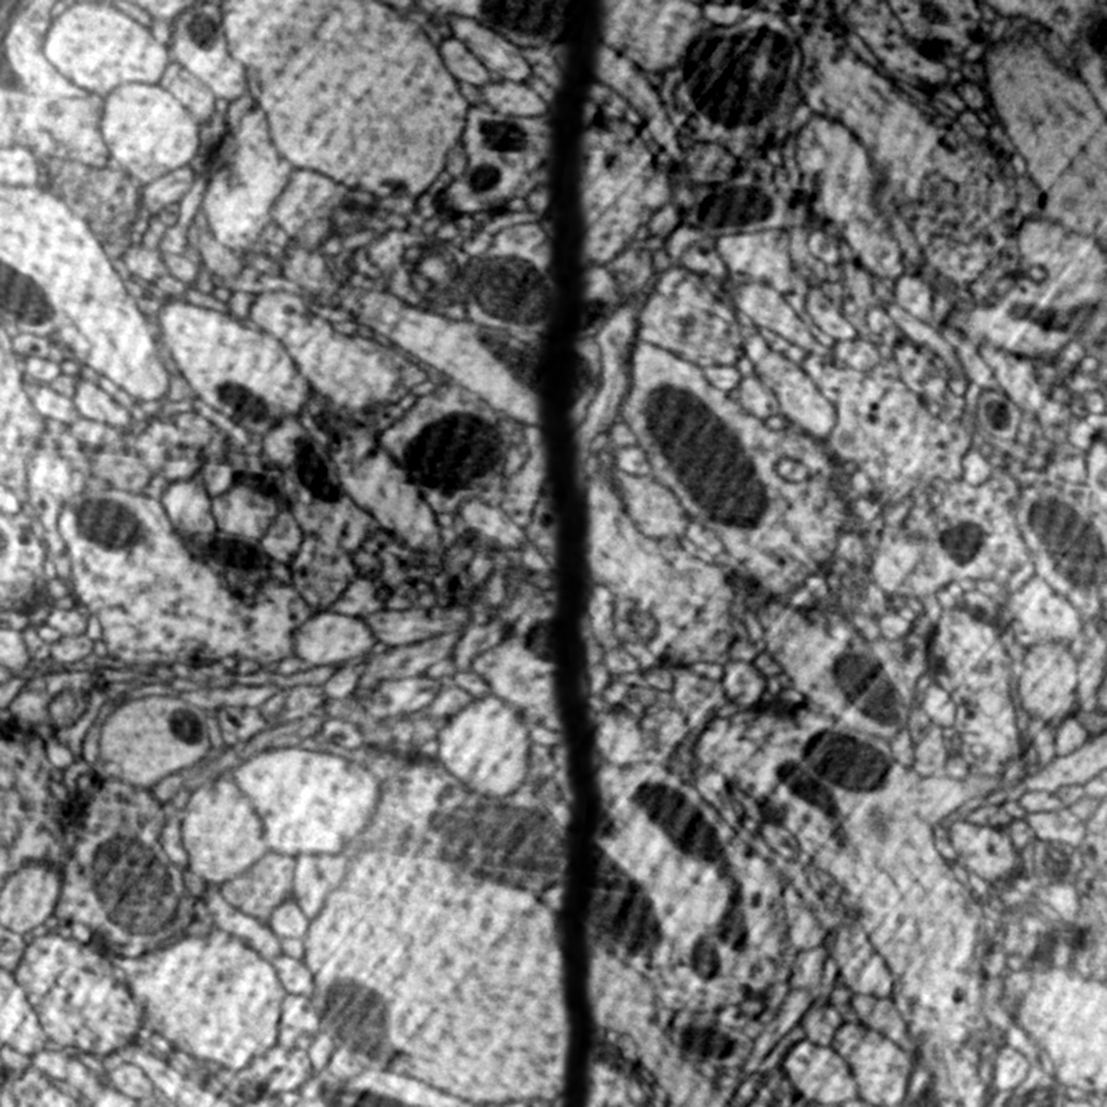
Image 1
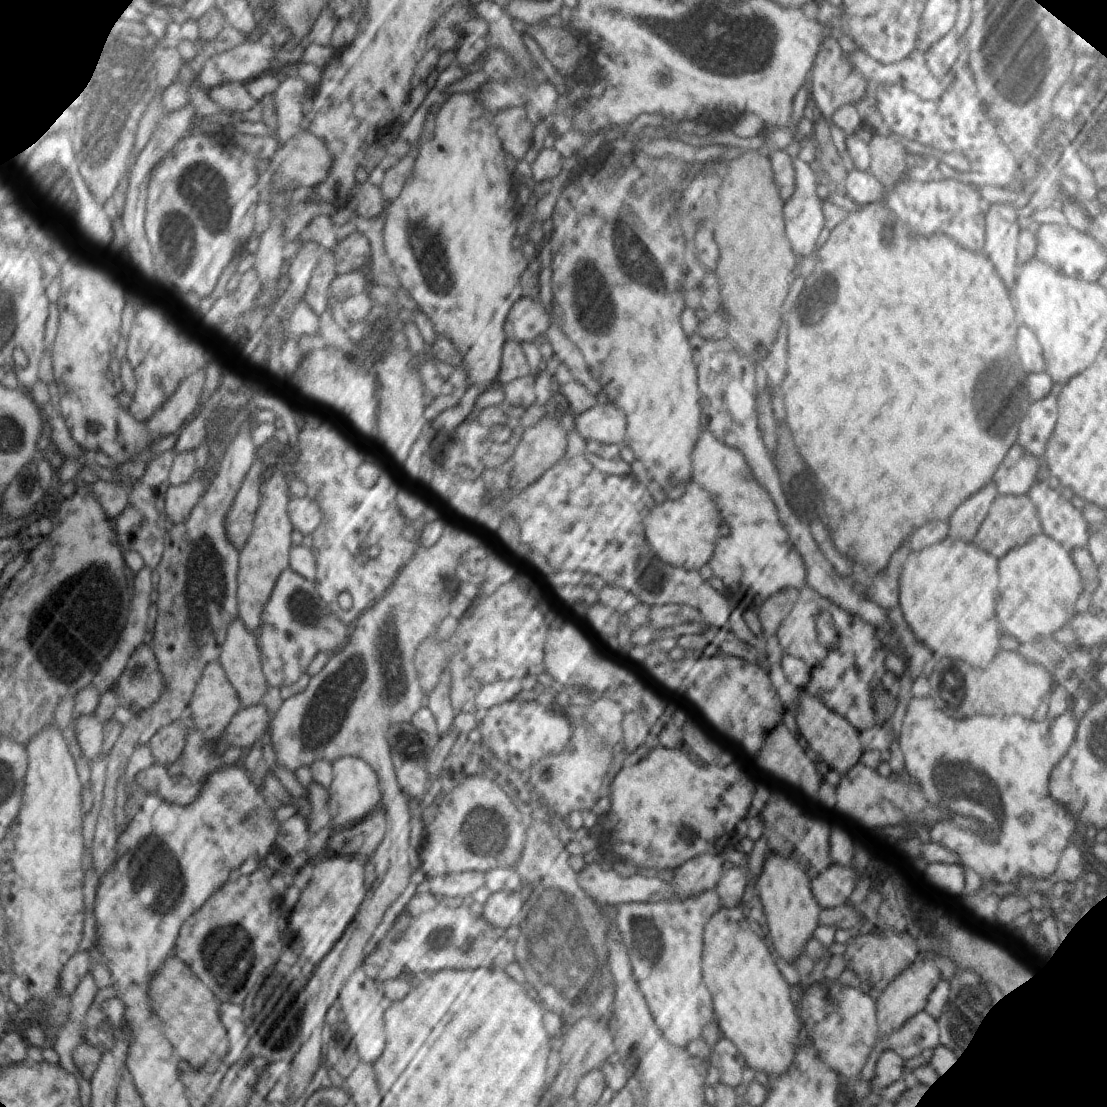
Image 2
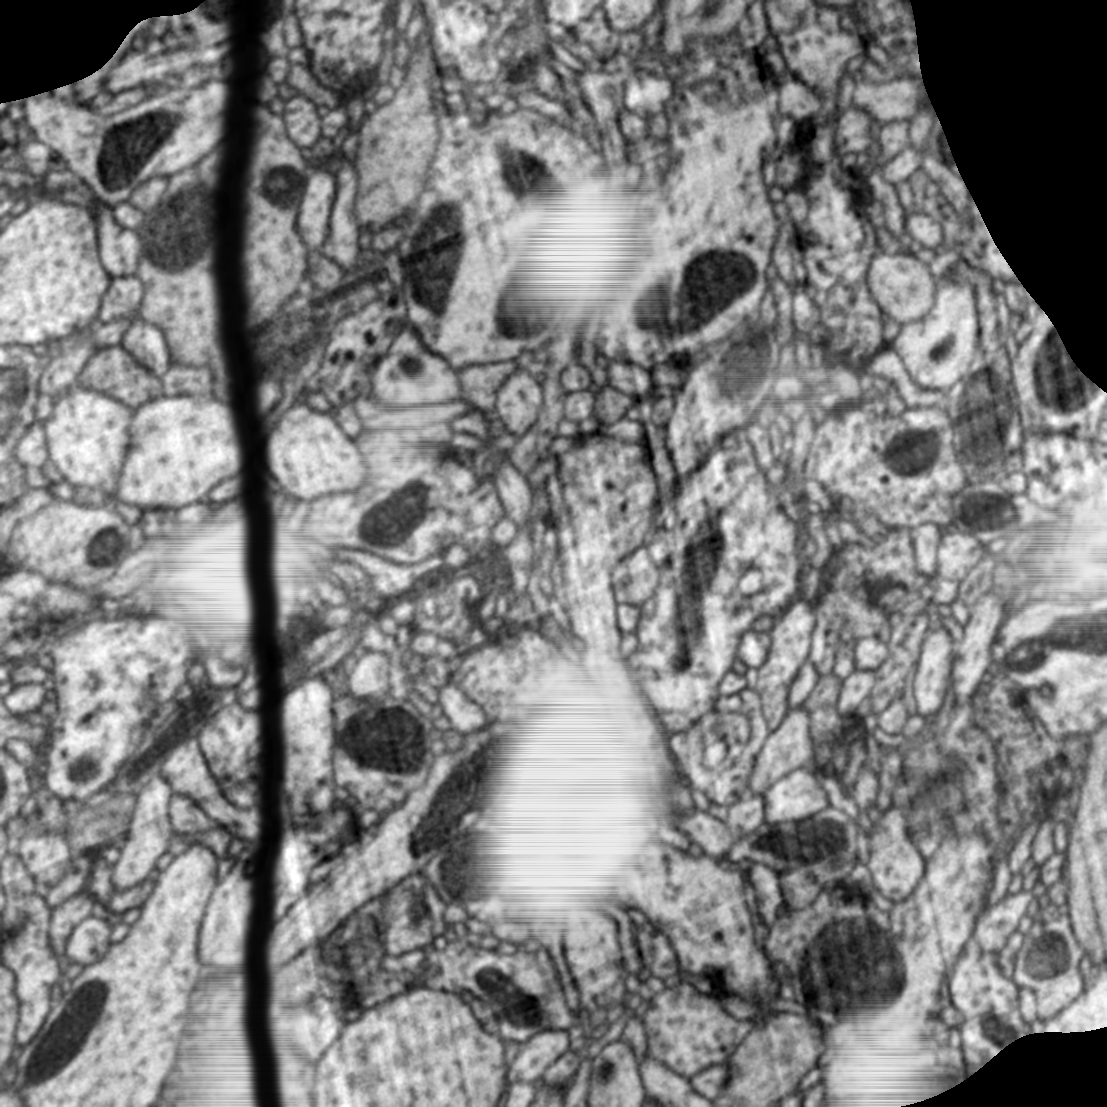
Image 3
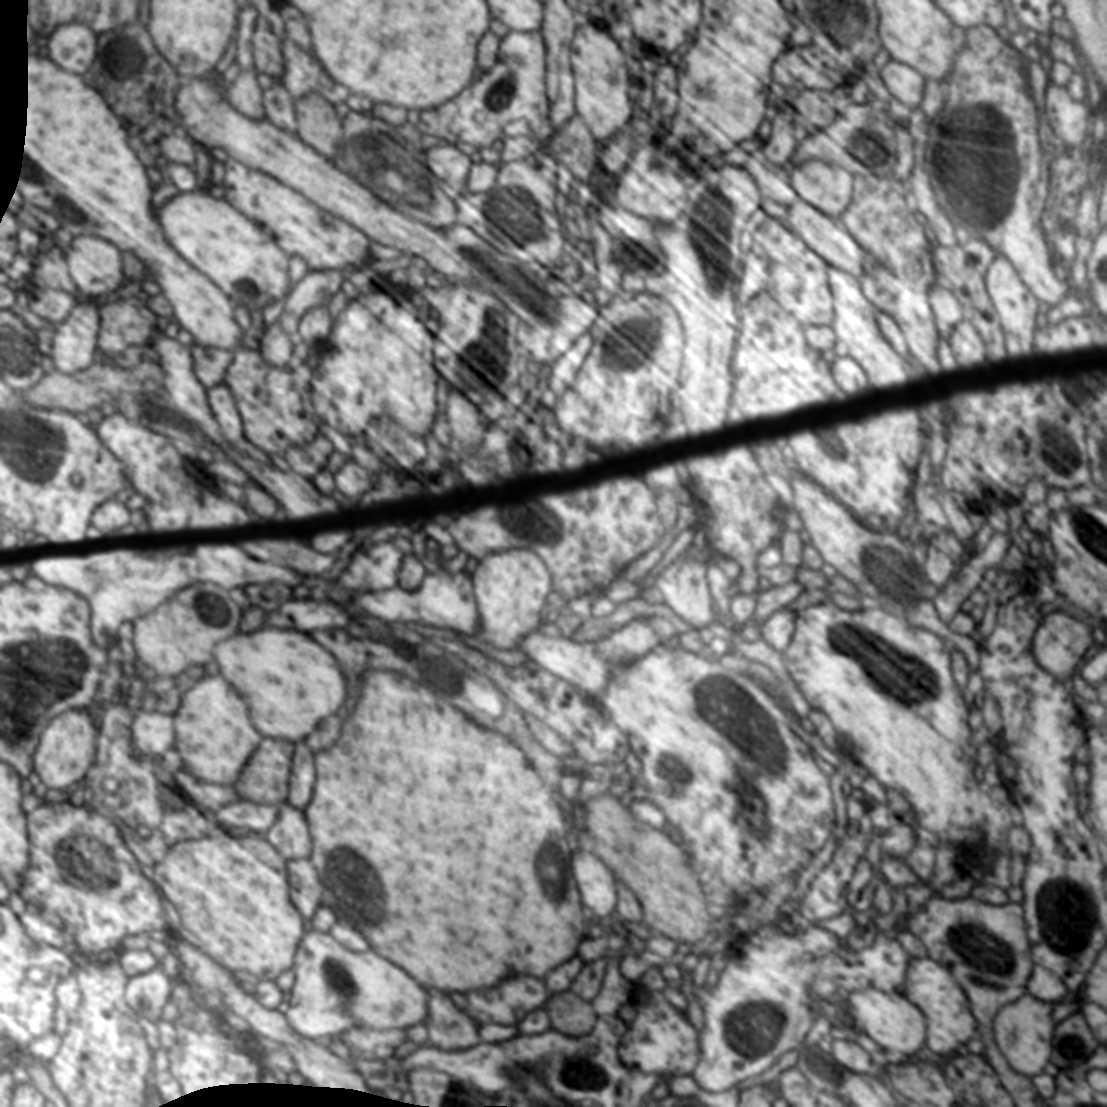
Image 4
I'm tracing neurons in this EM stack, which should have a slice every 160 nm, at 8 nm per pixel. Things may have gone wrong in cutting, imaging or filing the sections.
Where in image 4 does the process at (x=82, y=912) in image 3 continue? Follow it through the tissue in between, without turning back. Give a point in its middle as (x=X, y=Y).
(x=51, y=270)

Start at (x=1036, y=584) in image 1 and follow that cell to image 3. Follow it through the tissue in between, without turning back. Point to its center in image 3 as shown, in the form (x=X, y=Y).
(x=937, y=350)

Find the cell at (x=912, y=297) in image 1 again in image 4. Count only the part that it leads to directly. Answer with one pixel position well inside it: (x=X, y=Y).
(x=1017, y=309)

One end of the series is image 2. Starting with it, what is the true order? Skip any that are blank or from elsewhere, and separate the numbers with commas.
2, 4, 3, 1

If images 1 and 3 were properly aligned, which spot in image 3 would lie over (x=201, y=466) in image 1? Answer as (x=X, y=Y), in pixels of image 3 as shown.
(x=207, y=792)

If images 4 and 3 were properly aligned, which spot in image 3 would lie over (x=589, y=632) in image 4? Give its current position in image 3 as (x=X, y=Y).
(x=405, y=415)

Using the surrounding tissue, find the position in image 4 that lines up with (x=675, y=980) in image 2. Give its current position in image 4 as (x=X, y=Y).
(x=271, y=206)

